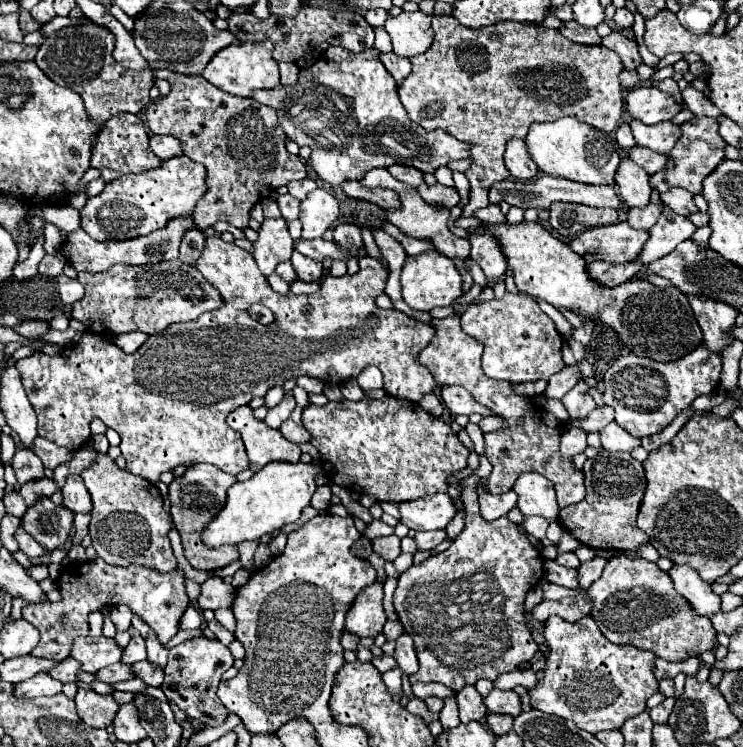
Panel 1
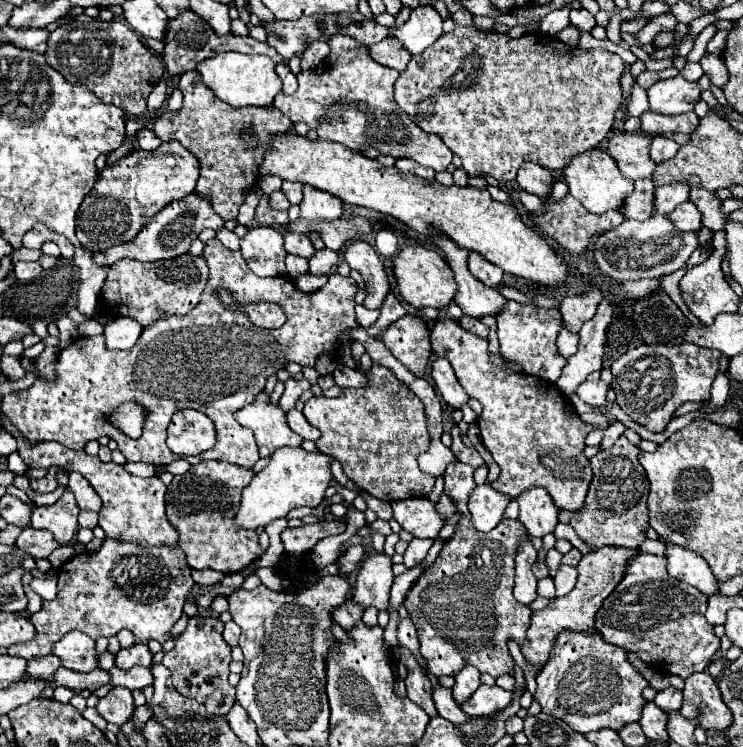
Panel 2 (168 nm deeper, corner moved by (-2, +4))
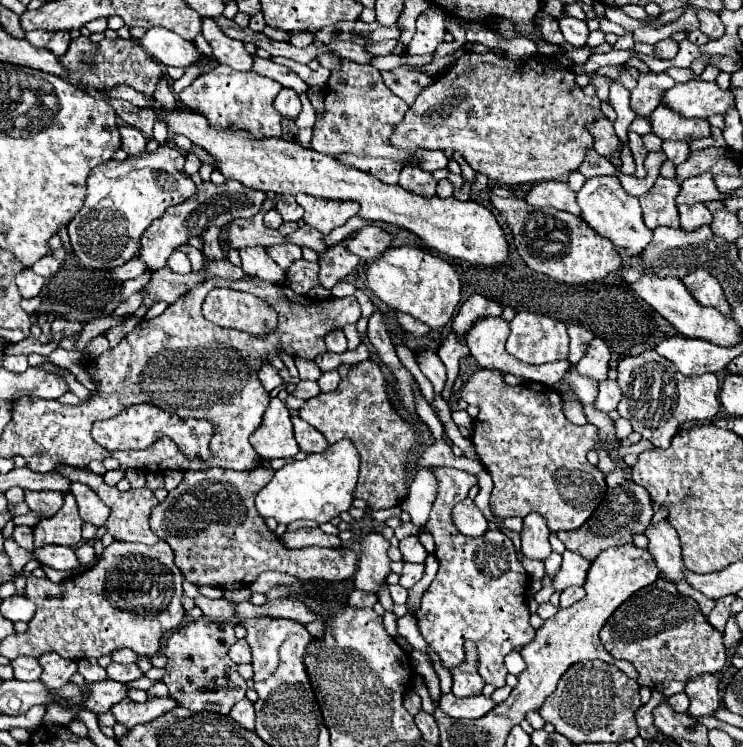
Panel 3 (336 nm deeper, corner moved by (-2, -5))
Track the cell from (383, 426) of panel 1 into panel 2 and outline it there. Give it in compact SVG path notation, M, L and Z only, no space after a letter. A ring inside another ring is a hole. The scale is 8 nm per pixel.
M373 364L367 378L367 388L345 388L339 398L321 396L305 404L305 418L321 430L317 448L337 458L345 476L379 500L393 502L429 496L435 476L423 472L417 464L419 454L431 446L423 402L381 364Z

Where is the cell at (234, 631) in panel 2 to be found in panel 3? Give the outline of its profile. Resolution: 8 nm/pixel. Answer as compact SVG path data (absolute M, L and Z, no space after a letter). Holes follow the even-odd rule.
M239 639L231 649L229 649L229 657L231 661L235 661L237 665L239 663L251 663L251 649L247 645L245 639Z

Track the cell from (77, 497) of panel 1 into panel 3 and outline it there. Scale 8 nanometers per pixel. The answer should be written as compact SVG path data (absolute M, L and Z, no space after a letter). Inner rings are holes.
M73 483L73 485L71 485L71 493L73 493L75 499L77 499L79 515L81 515L83 521L93 523L93 525L97 525L97 527L101 527L101 525L107 521L107 517L109 517L111 511L109 511L109 507L99 499L99 495L97 495L93 489L89 489L89 487L83 485L83 483Z

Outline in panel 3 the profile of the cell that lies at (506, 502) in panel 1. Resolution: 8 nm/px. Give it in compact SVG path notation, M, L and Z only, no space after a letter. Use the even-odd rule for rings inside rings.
M469 497L453 507L451 519L453 519L453 525L457 527L457 531L467 537L479 537L487 531L485 517L481 515L481 511L475 507L473 499L469 499Z

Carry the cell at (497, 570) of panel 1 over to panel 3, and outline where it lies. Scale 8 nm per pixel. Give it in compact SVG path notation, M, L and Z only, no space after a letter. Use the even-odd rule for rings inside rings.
M433 467L437 479L437 497L425 523L435 541L435 557L439 571L421 599L421 607L415 617L425 641L439 653L447 669L463 661L463 643L467 639L477 643L479 671L485 683L495 687L505 685L505 655L515 647L527 645L535 637L535 629L529 625L529 611L525 605L525 591L529 575L517 561L511 539L495 529L483 537L465 537L455 531L451 523L451 507L467 497L467 491L477 483L477 477L451 467Z

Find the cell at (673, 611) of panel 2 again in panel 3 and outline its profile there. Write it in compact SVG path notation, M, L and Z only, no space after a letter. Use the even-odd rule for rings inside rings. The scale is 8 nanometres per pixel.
M661 577L651 585L633 595L607 619L599 639L607 653L615 659L629 661L639 677L637 683L651 691L659 691L665 697L681 693L689 677L701 673L719 673L725 663L725 645L723 637L707 637L705 619L697 609L697 601L681 595L673 589L673 583L663 581Z

